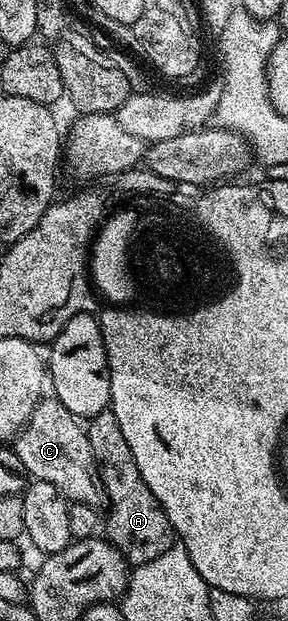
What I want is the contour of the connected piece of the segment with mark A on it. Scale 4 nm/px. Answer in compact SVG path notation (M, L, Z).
M112 410L100 412L88 421L87 431L91 454L97 464L97 473L109 508L109 513L103 516L104 535L113 547L121 551L121 557L130 566L146 564L159 558L159 554L174 547L175 533L163 506L155 494L151 494L147 482L143 482L139 466L135 466L135 458L131 454L131 446L127 446L127 438L123 438L119 418L115 418Z

